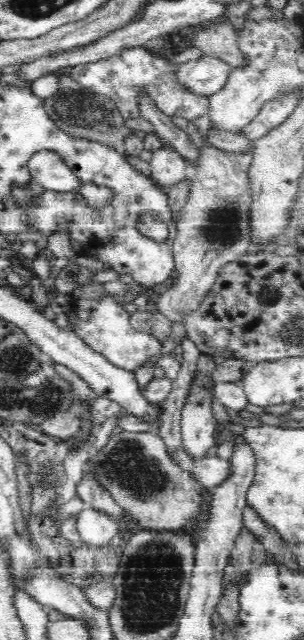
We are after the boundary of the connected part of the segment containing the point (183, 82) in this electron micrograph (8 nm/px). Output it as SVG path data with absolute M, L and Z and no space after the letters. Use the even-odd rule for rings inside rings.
M202 56L179 65L173 79L181 91L207 97L217 93L225 85L228 67L218 59Z

